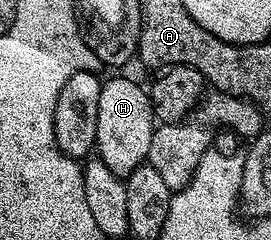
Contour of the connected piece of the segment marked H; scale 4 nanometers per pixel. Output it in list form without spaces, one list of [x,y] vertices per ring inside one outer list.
[[[116,74],[101,83],[98,98],[98,134],[95,151],[114,175],[127,178],[148,159],[150,142],[158,127],[147,89],[134,80]]]

